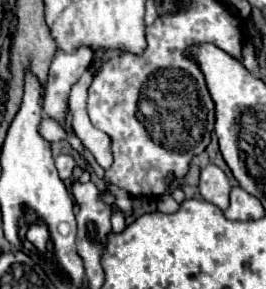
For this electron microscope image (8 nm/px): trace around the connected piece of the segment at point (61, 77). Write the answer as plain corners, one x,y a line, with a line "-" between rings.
81,45
73,53
65,53
65,51
57,49
57,53
51,61
47,89
43,93
43,109
47,115
55,117
61,125
63,125
63,117
65,117
69,91
79,81
83,71
91,65
91,59
93,59
91,47

